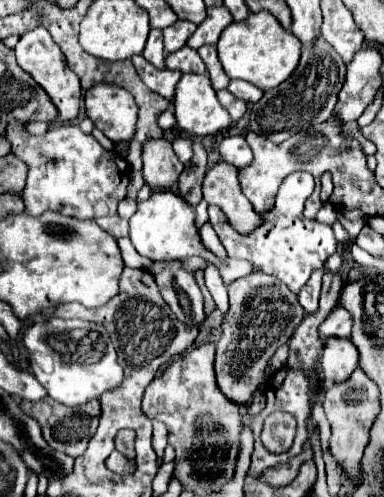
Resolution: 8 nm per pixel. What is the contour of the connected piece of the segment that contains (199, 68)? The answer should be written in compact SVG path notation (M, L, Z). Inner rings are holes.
M184 46L178 52L166 54L166 68L180 70L180 72L192 72L192 74L206 74L206 66L200 60L198 52Z

